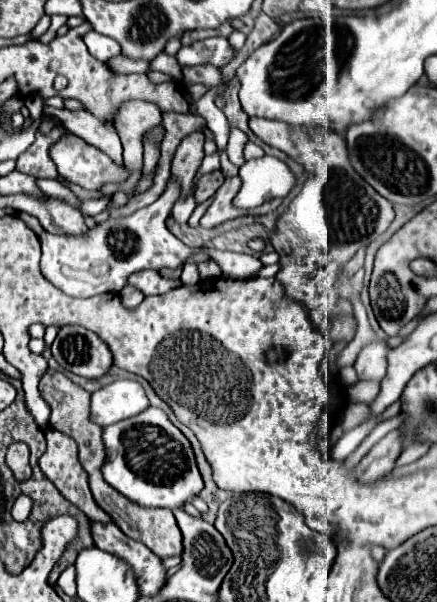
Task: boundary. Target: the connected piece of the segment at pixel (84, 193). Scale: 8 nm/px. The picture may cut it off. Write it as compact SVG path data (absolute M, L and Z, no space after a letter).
M56 176L56 180L58 180L58 182L62 184L62 186L66 186L66 188L70 188L70 190L72 190L72 192L74 192L74 194L76 194L78 198L82 198L82 200L84 200L84 198L88 200L88 198L94 198L94 196L98 196L96 192L88 192L88 190L82 190L80 186L76 186L76 184L72 184L72 182L68 182L68 180L64 180L62 176Z

